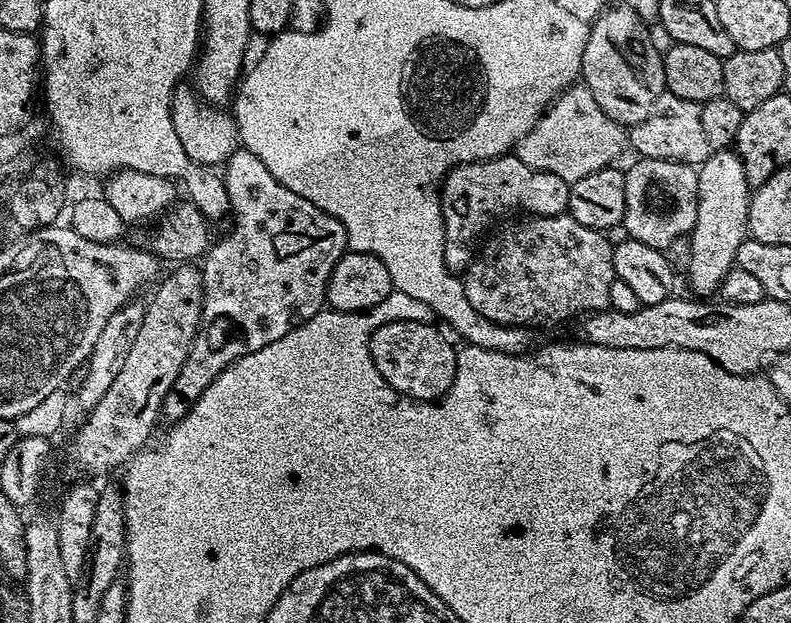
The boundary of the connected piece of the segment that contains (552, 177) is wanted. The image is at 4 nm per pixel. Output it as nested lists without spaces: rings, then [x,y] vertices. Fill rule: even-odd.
[[[514,154],[460,164],[444,177],[440,186],[440,209],[444,219],[444,265],[453,274],[468,271],[466,262],[474,259],[472,243],[491,220],[511,212],[533,216],[562,216],[568,210],[569,181],[549,172],[537,172]]]

